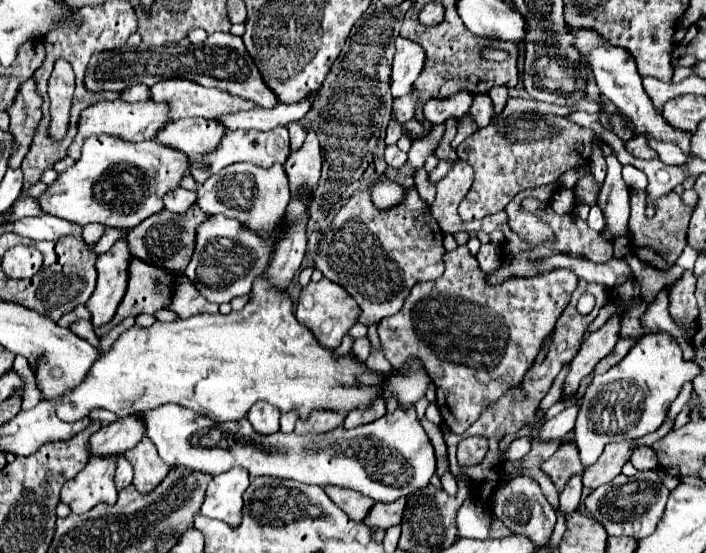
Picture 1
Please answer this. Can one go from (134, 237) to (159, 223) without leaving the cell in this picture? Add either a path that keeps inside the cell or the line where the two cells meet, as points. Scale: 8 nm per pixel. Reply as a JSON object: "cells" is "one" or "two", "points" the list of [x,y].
{"cells":"one","points":[[148,223]]}

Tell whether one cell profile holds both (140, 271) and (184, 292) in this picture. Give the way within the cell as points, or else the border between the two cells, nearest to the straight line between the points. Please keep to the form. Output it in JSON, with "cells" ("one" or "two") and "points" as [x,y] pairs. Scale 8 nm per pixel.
{"cells":"two","points":[[168,309],[170,305],[170,300],[173,298],[174,295],[175,283],[178,282],[180,278],[184,278],[184,276]]}

